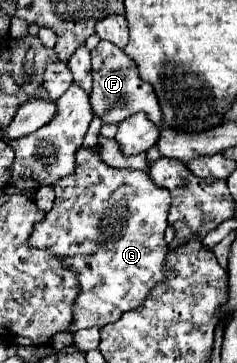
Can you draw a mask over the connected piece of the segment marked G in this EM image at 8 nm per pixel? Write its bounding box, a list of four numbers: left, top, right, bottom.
[27,148,169,334]

